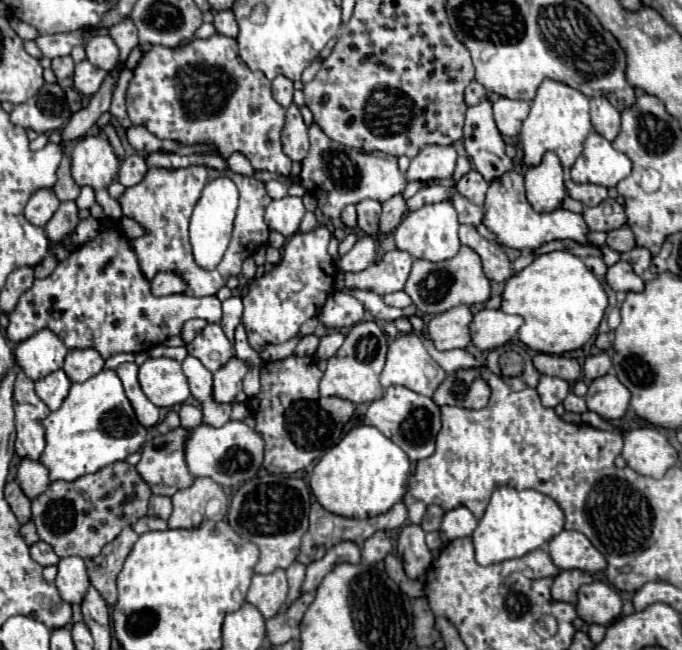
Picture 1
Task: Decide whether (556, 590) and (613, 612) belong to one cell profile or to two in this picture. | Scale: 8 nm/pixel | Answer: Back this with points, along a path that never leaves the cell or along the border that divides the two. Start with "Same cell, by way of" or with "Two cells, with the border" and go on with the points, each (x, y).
Two cells, with the border (576, 606), (578, 601), (578, 592), (580, 591), (580, 588), (582, 586), (585, 586), (586, 584), (592, 583), (596, 578)

